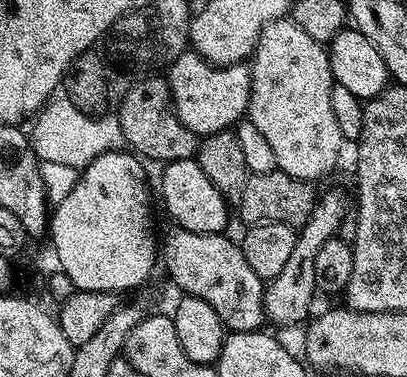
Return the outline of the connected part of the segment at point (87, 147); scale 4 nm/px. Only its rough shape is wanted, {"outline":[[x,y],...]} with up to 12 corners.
{"outline":[[50,97],[33,123],[38,162],[80,171],[120,150],[117,116]]}

